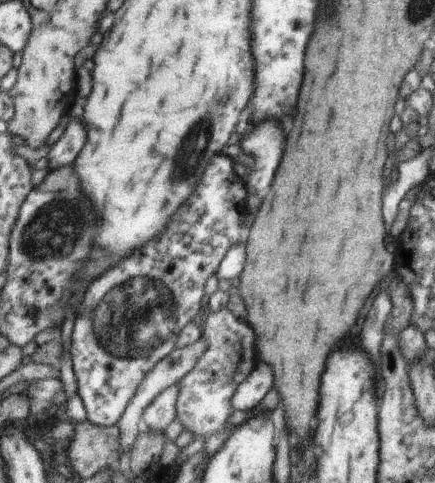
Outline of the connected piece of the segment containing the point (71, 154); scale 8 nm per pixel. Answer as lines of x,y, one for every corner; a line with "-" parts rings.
74,120
52,148
49,170
74,164
80,158
86,144
88,144
88,130
82,120

